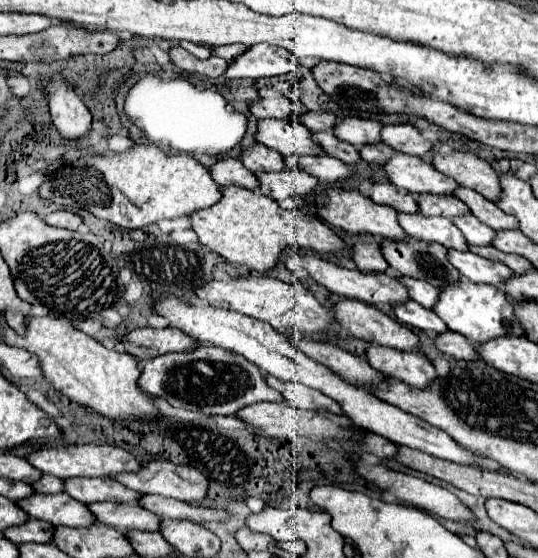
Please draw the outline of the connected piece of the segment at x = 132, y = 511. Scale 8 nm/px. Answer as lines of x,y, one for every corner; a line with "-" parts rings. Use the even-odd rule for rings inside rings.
99,502
89,506
101,524
113,526
117,530
141,530
141,532
161,532
161,518
137,504
111,504

